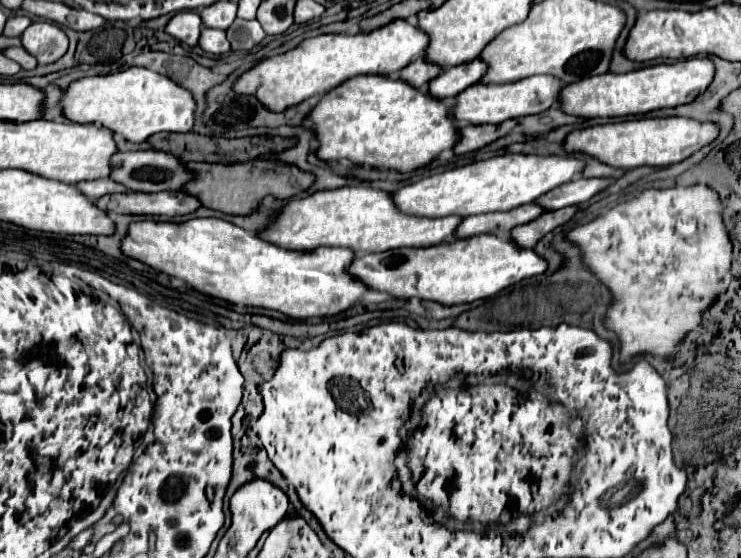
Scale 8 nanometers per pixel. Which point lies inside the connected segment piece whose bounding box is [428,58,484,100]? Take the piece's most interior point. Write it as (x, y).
(452, 81)

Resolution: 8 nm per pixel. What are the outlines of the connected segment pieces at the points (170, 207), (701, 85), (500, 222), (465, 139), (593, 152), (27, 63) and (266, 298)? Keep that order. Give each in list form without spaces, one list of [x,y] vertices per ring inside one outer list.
[[[122,192],[108,194],[94,202],[106,214],[138,214],[138,216],[182,216],[200,208],[196,198],[184,192]]]
[[[688,58],[676,64],[646,66],[626,74],[606,72],[564,86],[560,92],[560,110],[564,114],[580,118],[598,118],[598,116],[616,118],[616,116],[638,116],[660,108],[680,106],[684,102],[692,102],[692,98],[700,96],[708,88],[708,82],[712,82],[712,70],[714,66],[708,58],[704,60]]]
[[[532,202],[532,204],[524,204],[508,212],[468,216],[468,218],[462,218],[460,226],[456,228],[454,238],[468,238],[472,234],[496,234],[498,238],[506,238],[514,226],[520,226],[538,218],[540,212],[544,210]]]
[[[506,120],[502,124],[484,124],[484,126],[460,126],[460,144],[454,144],[454,154],[466,154],[480,150],[482,146],[506,136],[516,126],[516,120]]]
[[[648,118],[648,120],[624,120],[616,124],[590,126],[584,130],[572,130],[564,138],[566,152],[582,152],[598,162],[614,168],[632,170],[638,166],[670,166],[682,162],[692,152],[710,144],[718,136],[718,128],[712,122],[696,122],[692,118]]]
[[[20,46],[20,48],[4,48],[2,54],[4,54],[6,58],[10,58],[10,60],[18,62],[24,70],[32,70],[32,68],[38,66],[38,64],[36,64],[36,58],[30,58],[30,54],[28,54],[22,46]]]
[[[194,218],[194,220],[178,222],[178,224],[176,222],[154,222],[154,220],[130,222],[128,234],[122,238],[120,250],[124,256],[144,262],[162,274],[180,278],[196,292],[202,292],[210,298],[220,298],[224,302],[238,304],[238,306],[276,310],[294,320],[334,316],[350,308],[368,290],[362,282],[346,274],[346,266],[354,260],[354,252],[348,248],[320,246],[310,252],[286,250],[286,248],[260,240],[254,232],[246,232],[244,228],[238,228],[218,218]]]

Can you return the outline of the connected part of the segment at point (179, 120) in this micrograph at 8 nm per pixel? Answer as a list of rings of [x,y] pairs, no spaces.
[[[128,68],[108,76],[74,80],[60,100],[62,114],[70,122],[100,124],[128,142],[144,142],[156,132],[190,132],[194,124],[194,98],[170,78],[146,68]]]

